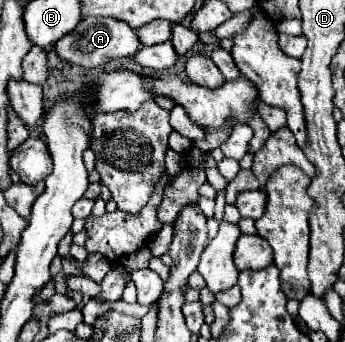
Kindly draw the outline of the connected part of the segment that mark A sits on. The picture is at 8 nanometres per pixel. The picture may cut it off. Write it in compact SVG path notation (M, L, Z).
M83 18L77 28L71 34L65 34L57 44L55 50L61 58L83 66L83 68L95 68L103 66L105 62L111 62L115 58L127 58L141 50L141 42L137 32L121 20L115 18Z

